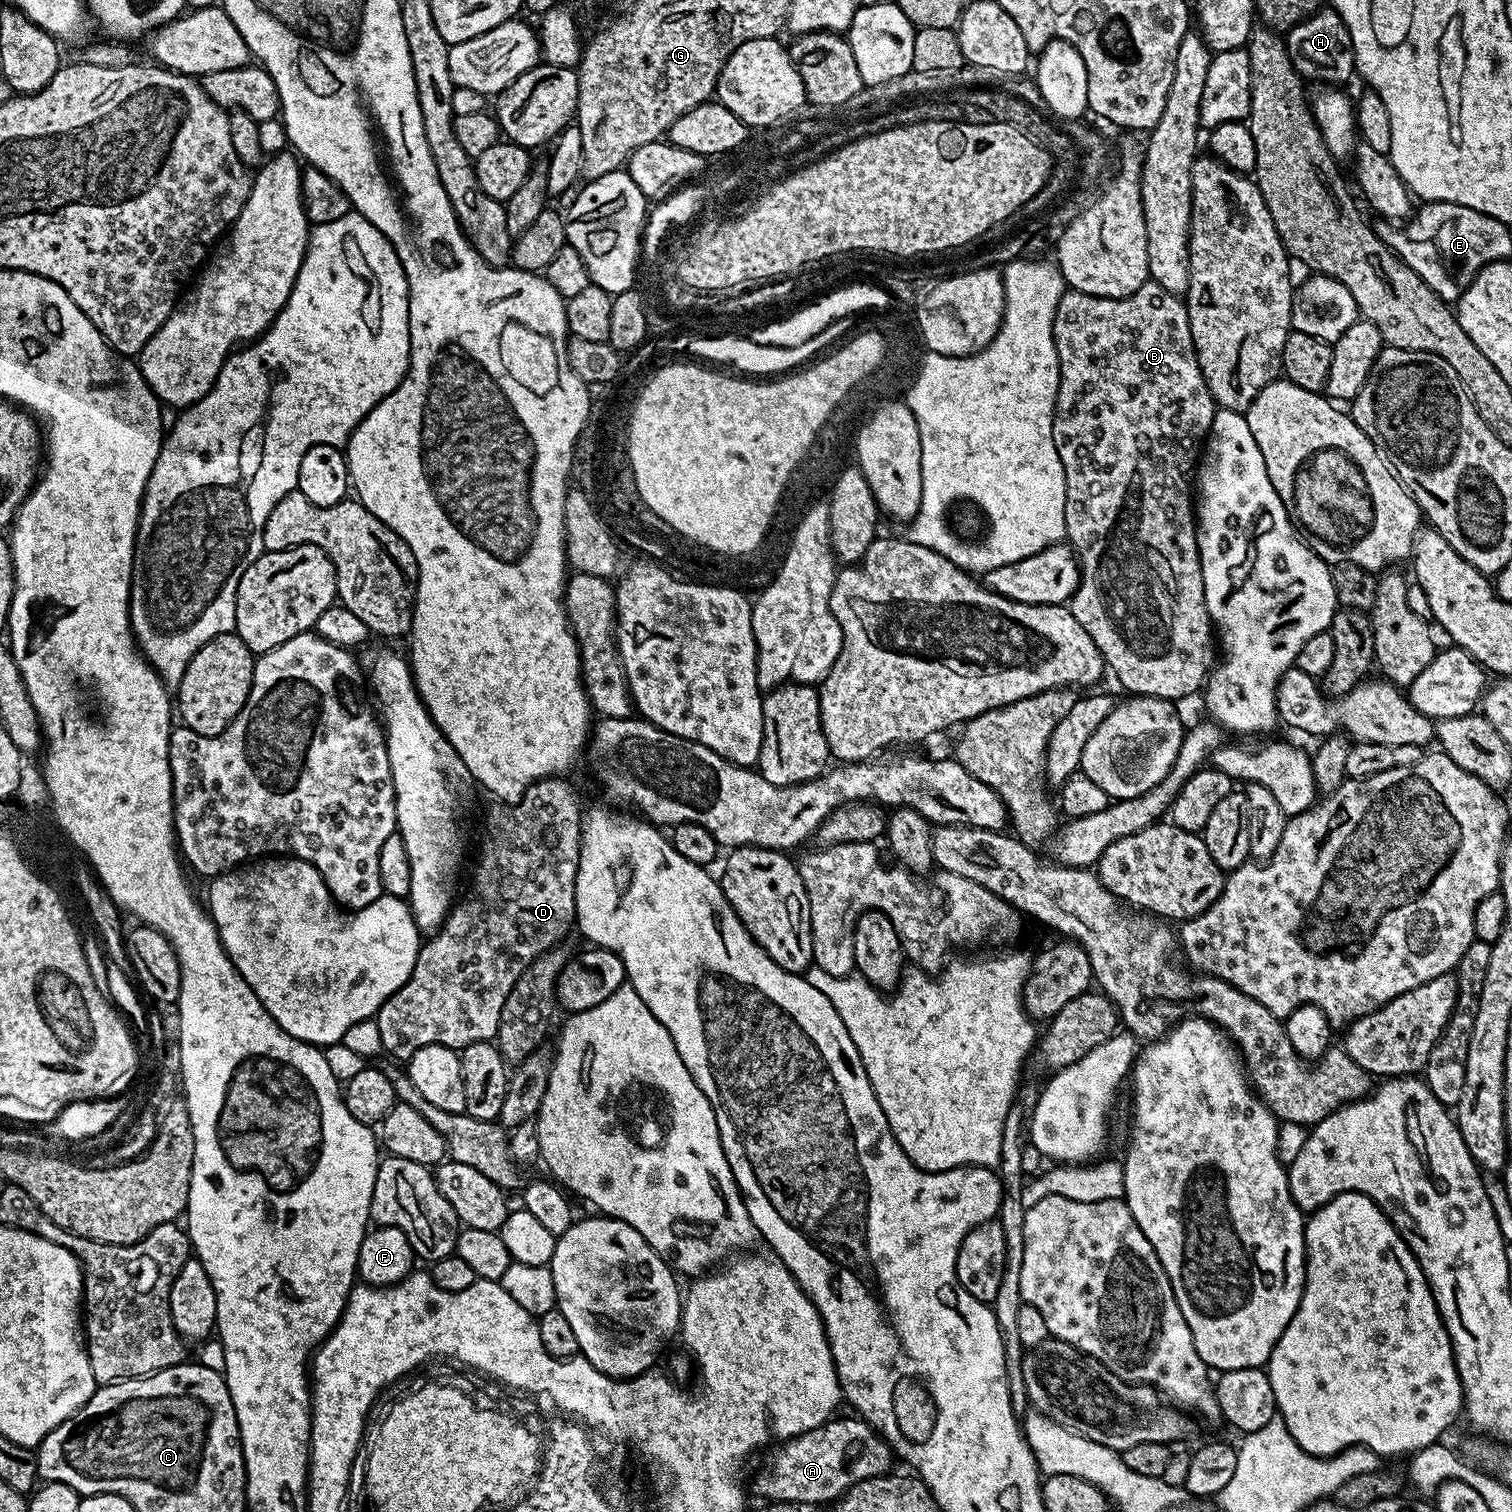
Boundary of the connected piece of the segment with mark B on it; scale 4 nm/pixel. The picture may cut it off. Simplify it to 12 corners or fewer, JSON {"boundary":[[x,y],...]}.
{"boundary":[[1068,290],[1070,611],[1125,693],[1218,656],[1187,303]]}

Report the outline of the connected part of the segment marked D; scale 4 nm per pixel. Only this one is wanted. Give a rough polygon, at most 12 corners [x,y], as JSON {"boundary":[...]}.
{"boundary":[[564,778],[496,802],[472,885],[376,1013],[382,1049],[495,1041],[576,918]]}

